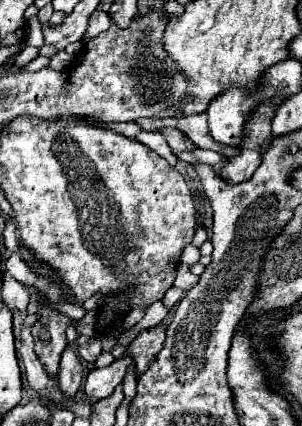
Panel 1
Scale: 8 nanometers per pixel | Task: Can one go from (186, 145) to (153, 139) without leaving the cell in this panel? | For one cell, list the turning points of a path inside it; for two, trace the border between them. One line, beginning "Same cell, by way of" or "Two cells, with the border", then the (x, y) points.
Two cells, with the border (158, 130), (164, 136), (166, 143), (168, 143), (170, 149), (172, 149), (172, 151), (175, 154)

